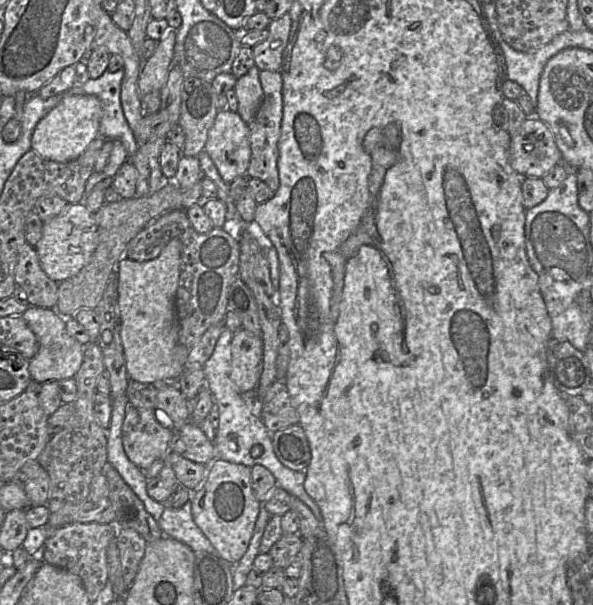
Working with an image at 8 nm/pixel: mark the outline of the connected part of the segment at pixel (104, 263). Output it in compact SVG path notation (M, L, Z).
M168 179L161 189L144 197L121 198L117 202L104 203L95 213L98 224L98 246L91 261L76 275L58 283L58 300L53 310L64 315L72 315L82 308L95 309L102 299L108 279L117 271L117 264L125 254L129 242L157 217L181 208L182 189L174 179Z

